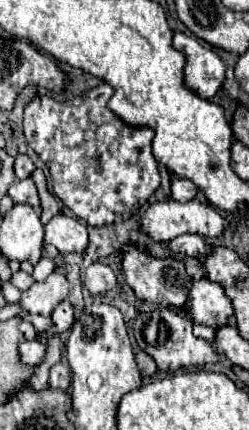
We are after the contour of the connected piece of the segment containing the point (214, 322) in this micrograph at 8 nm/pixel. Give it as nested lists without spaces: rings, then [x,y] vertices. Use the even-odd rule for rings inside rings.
[[[199,278],[193,280],[187,300],[187,312],[193,322],[205,324],[211,328],[221,326],[221,322],[229,322],[233,318],[233,306],[219,284]]]

